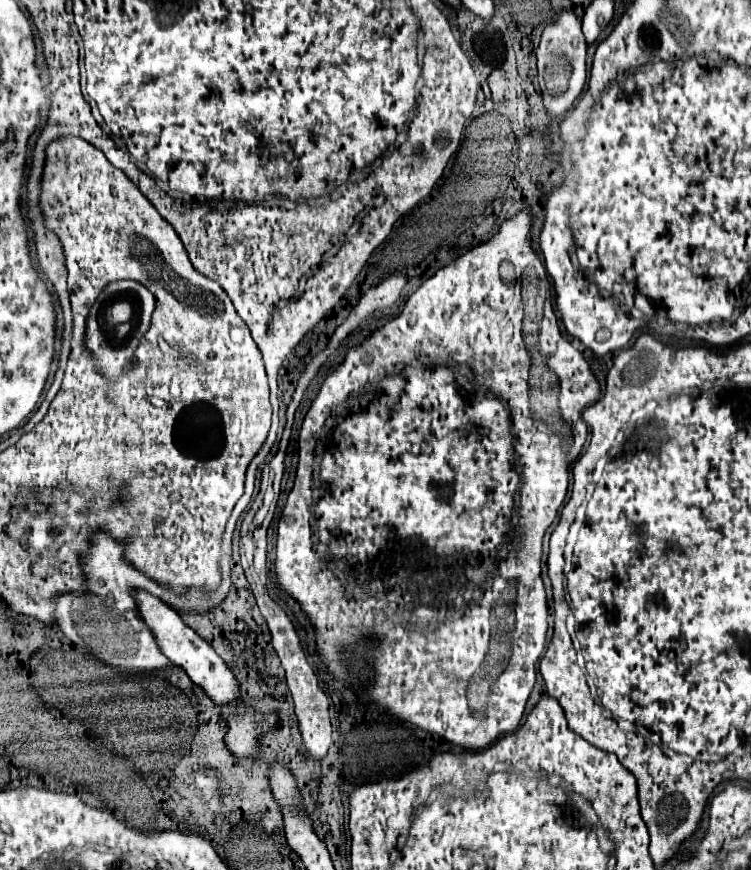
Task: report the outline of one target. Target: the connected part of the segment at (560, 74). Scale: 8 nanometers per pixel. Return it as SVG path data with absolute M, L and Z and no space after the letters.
M562 11L558 21L544 29L540 47L536 49L538 57L538 81L544 99L544 107L550 119L560 119L574 101L578 101L584 81L586 81L586 41L580 31L580 21L574 13Z

